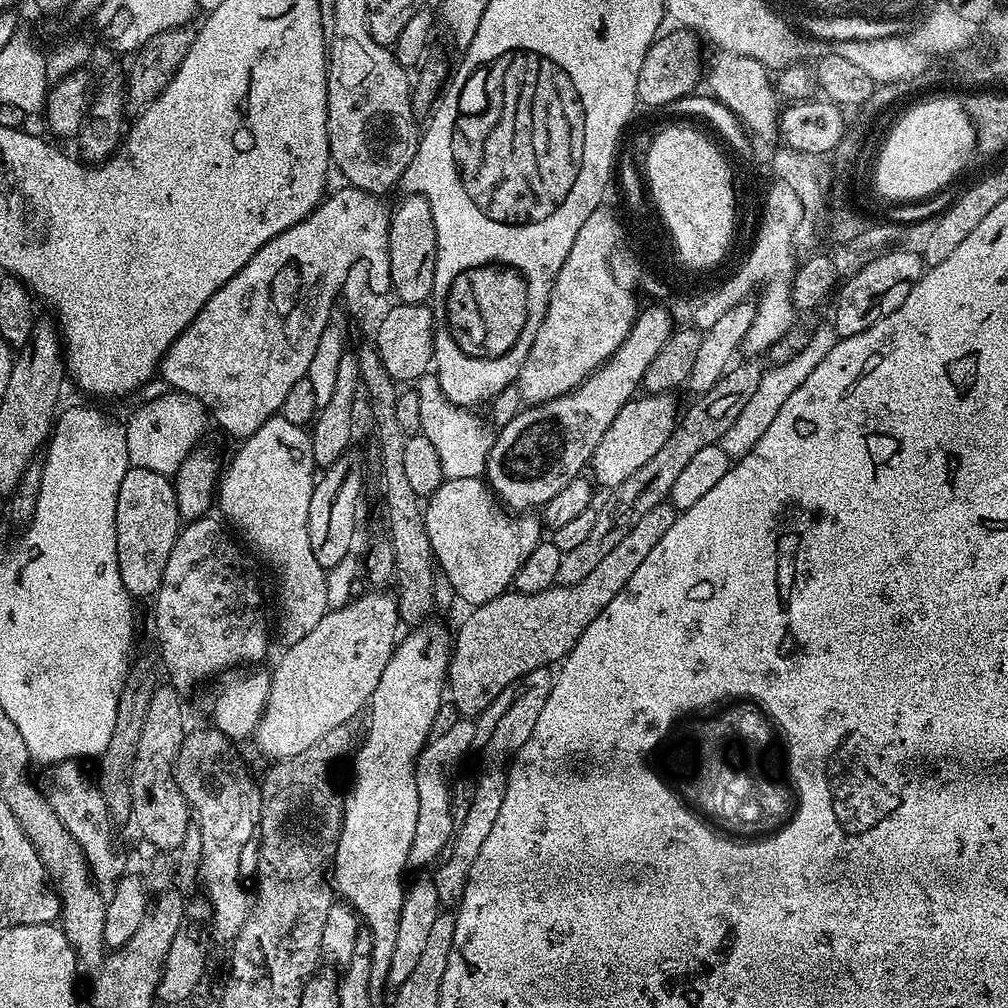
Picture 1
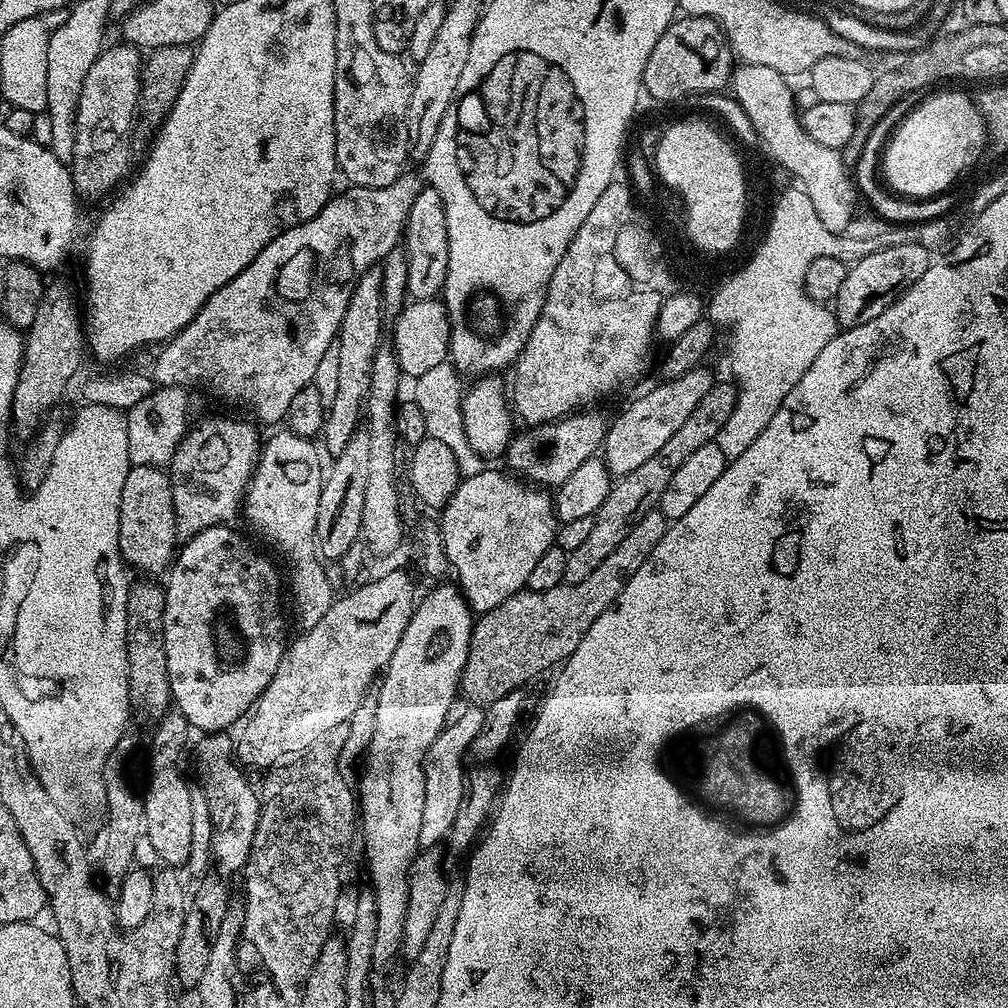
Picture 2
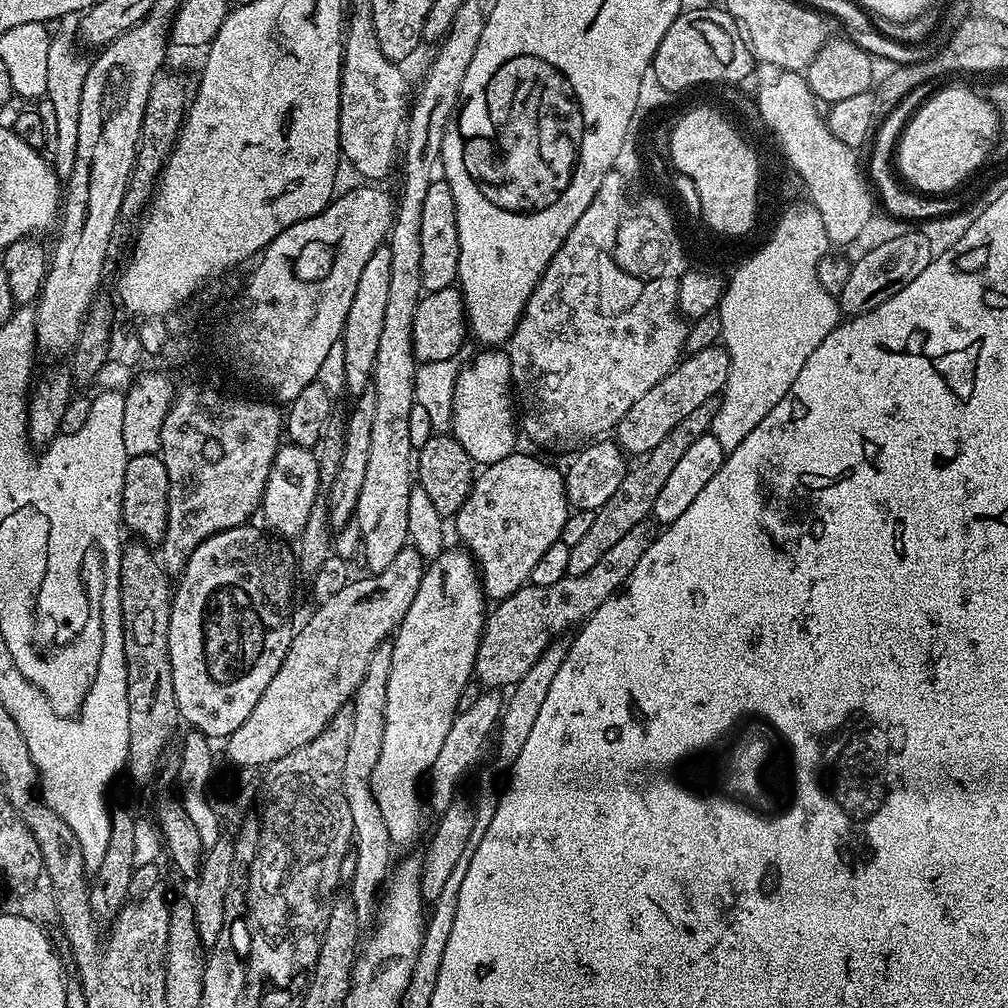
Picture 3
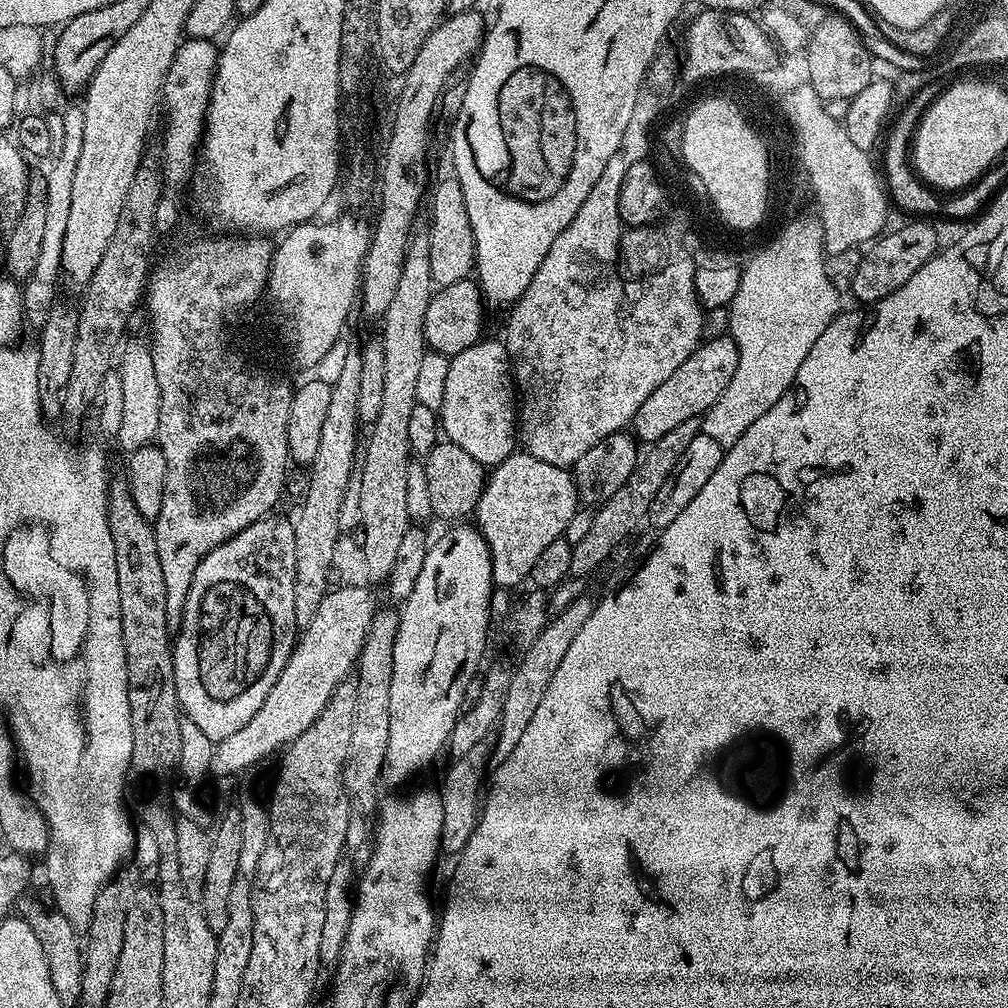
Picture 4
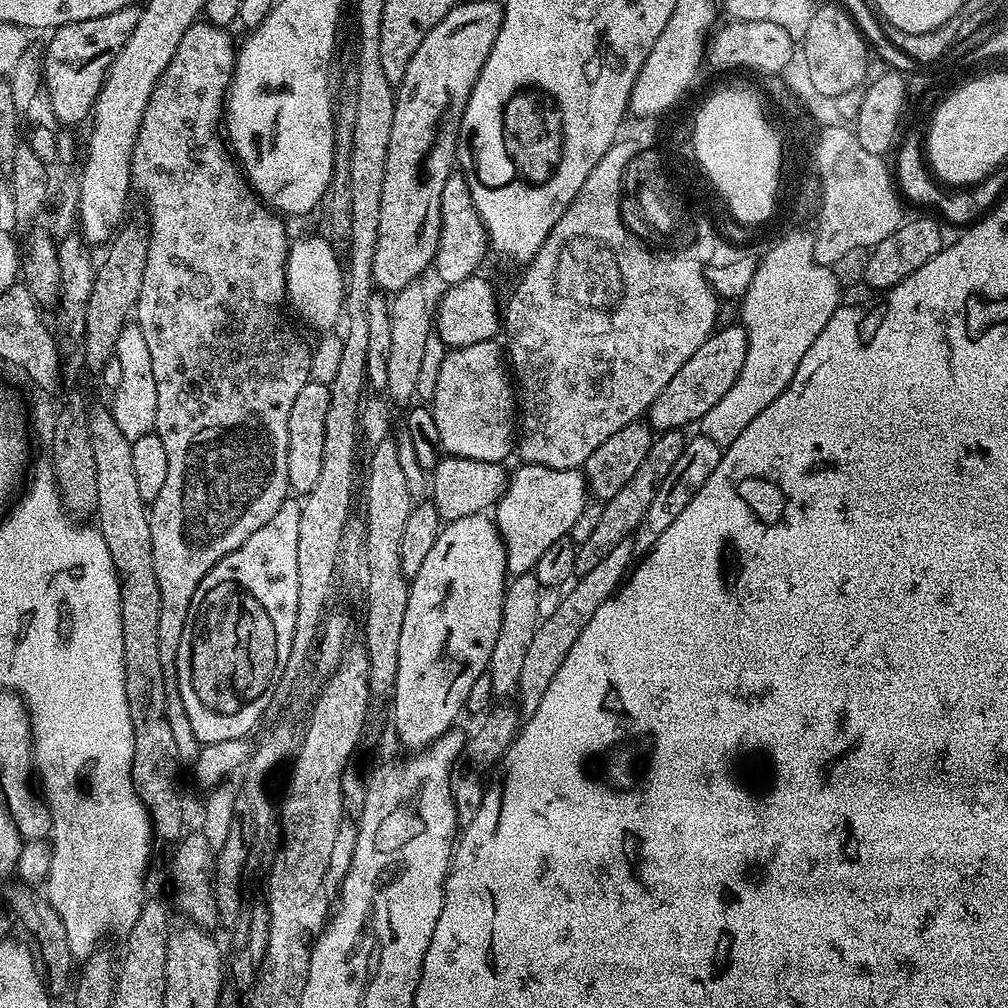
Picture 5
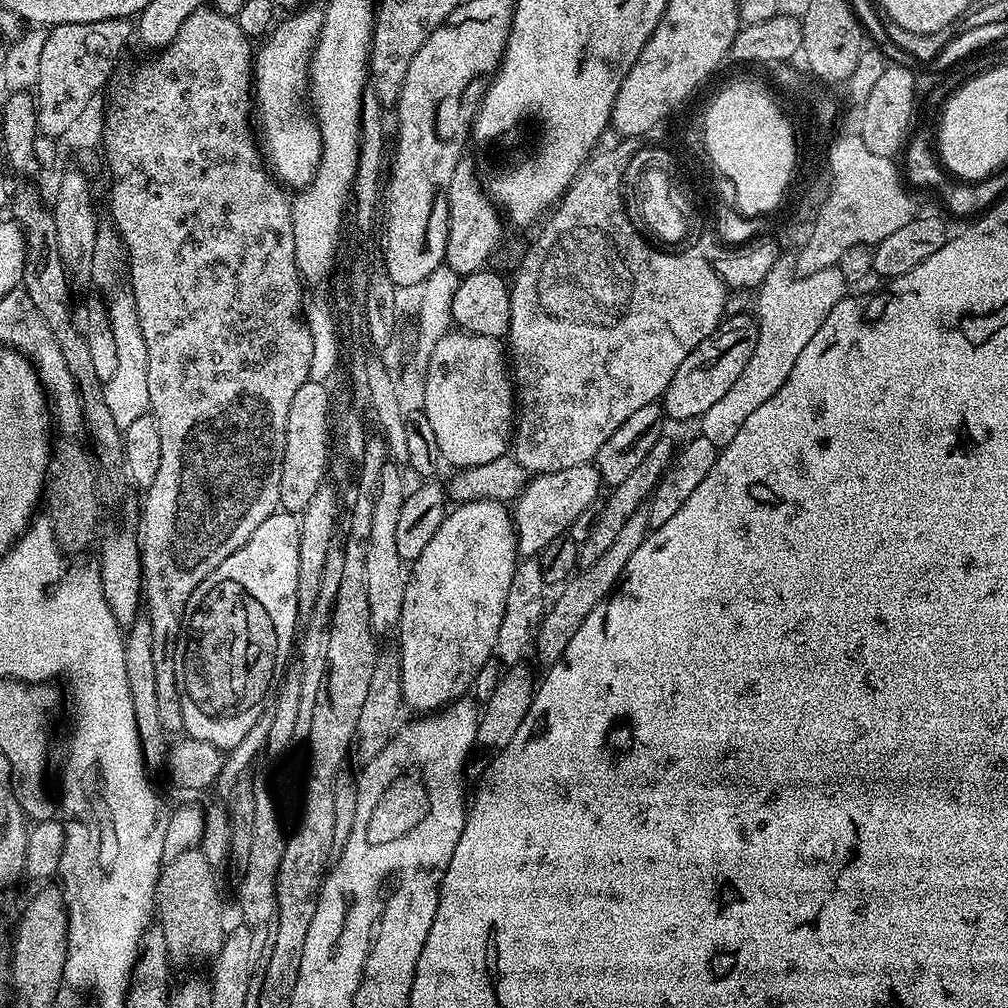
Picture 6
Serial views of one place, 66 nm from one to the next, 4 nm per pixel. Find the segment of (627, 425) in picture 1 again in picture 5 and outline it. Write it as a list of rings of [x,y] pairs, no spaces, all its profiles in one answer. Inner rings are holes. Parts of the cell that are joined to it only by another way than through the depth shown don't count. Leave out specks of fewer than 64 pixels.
[[[737,322],[726,326],[717,327],[712,335],[682,362],[682,370],[670,378],[670,383],[662,389],[662,394],[654,398],[654,402],[648,407],[646,413],[647,423],[651,424],[657,433],[674,432],[687,429],[687,424],[695,425],[734,386],[734,378],[742,370],[742,362],[746,362],[746,350],[748,349],[748,335],[743,323]]]

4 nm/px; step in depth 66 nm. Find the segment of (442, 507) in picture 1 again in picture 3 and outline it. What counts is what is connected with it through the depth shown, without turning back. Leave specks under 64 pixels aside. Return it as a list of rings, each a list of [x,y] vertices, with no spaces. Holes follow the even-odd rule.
[[[523,450],[510,453],[506,458],[487,465],[484,472],[475,477],[469,496],[454,515],[456,532],[460,535],[459,543],[472,553],[473,560],[480,574],[480,587],[489,601],[505,600],[510,594],[525,587],[531,581],[534,565],[538,558],[554,546],[554,542],[562,534],[562,526],[566,526],[566,518],[570,515],[564,472],[551,468],[536,456],[527,456]]]

